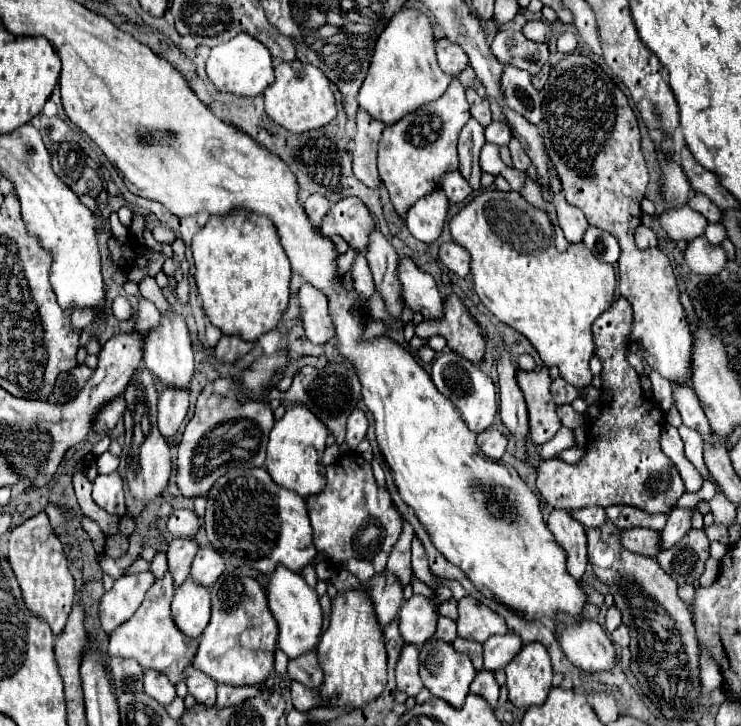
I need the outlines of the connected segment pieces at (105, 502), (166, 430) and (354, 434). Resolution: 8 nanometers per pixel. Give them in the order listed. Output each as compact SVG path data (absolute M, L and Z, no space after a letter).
M119 472L99 474L93 482L93 500L99 508L107 510L113 516L121 516L125 512L123 500L123 480Z
M165 388L159 394L159 432L173 436L187 416L191 404L191 388Z
M355 408L353 414L347 420L347 446L351 450L355 450L357 444L365 438L367 428L369 428L369 420L367 420L365 412L359 410L359 408Z

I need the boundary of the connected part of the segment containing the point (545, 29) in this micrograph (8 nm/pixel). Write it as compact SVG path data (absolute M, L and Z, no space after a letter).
M531 20L531 22L525 24L523 34L525 34L529 40L533 40L533 42L549 42L549 38L551 38L551 28L549 28L549 24L543 22L543 20Z

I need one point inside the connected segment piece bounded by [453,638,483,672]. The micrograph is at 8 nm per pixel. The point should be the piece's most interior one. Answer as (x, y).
(473, 649)

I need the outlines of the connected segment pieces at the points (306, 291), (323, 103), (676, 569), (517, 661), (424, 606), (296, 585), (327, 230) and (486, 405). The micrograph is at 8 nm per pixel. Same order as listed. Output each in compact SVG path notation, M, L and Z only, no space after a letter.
M303 282L299 288L299 300L301 300L301 322L307 338L313 344L325 344L333 340L335 326L329 314L327 296L309 282Z
M281 62L275 66L275 82L263 92L265 96L265 112L267 116L277 122L279 126L287 128L289 132L301 134L315 128L329 124L335 114L335 96L331 90L329 78L315 66L295 62Z
M689 530L677 544L657 554L661 568L677 584L695 584L709 558L709 538L703 530Z
M527 644L505 666L509 702L517 708L541 706L551 690L551 658L541 644Z
M413 596L411 600L405 600L401 612L399 612L399 630L407 644L423 644L429 640L429 636L435 634L437 628L437 610L425 596Z
M279 566L277 572L271 574L269 586L267 586L267 598L269 608L279 624L279 648L293 660L307 652L317 650L321 628L323 628L323 613L319 606L317 592L307 586L301 574L287 570L285 566Z
M345 198L331 206L323 220L323 236L341 236L353 250L365 252L369 234L377 226L375 216L357 198Z
M443 352L439 358L433 360L431 378L435 386L439 388L439 392L445 394L457 406L457 410L463 414L463 418L467 420L469 428L473 428L473 432L483 432L493 424L495 414L497 414L495 384L477 364L469 362L467 358L455 352Z

